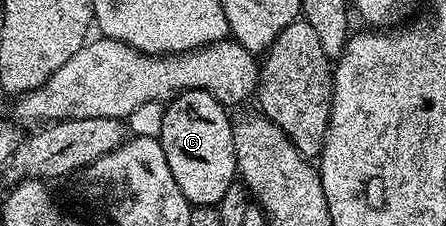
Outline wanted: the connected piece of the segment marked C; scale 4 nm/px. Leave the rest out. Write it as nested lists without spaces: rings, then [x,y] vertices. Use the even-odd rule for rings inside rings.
[[[187,89],[176,94],[166,104],[162,131],[159,136],[163,155],[167,155],[167,167],[179,183],[179,191],[190,206],[217,205],[219,199],[238,180],[234,122],[229,122],[230,110],[219,99],[201,89]]]

